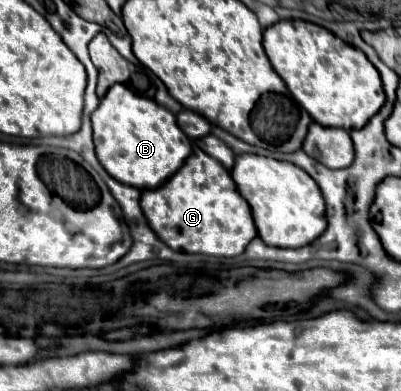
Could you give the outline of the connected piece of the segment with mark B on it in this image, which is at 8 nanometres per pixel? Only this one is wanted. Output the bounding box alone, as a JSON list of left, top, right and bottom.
[92,85,190,189]

